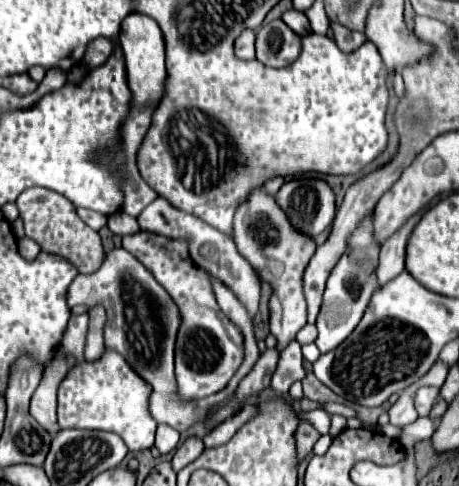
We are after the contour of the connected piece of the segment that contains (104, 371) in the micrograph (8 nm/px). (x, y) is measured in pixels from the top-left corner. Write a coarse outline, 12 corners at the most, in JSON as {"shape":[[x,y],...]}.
{"shape":[[117,351],[69,369],[61,429],[155,439],[151,387]]}

